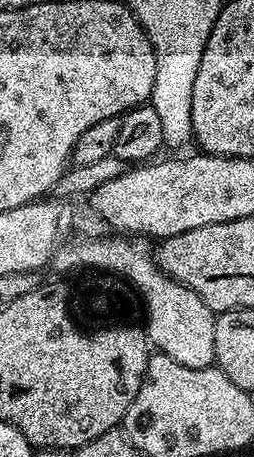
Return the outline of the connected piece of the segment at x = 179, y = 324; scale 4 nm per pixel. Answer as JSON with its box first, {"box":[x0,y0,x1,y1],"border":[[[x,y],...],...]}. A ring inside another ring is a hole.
{"box":[52,235,215,369],"border":[[[109,235],[106,241],[77,241],[58,248],[53,255],[52,268],[77,269],[80,265],[94,265],[97,269],[110,269],[113,275],[130,282],[143,302],[143,313],[149,316],[147,336],[156,352],[183,363],[183,367],[208,369],[215,362],[215,316],[213,310],[186,285],[181,285],[161,272],[155,249],[146,238],[133,235],[126,239],[121,235]]]}

